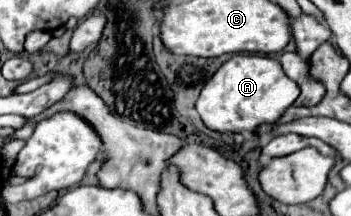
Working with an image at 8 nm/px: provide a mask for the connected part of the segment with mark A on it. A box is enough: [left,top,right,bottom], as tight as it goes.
[197,54,299,132]

